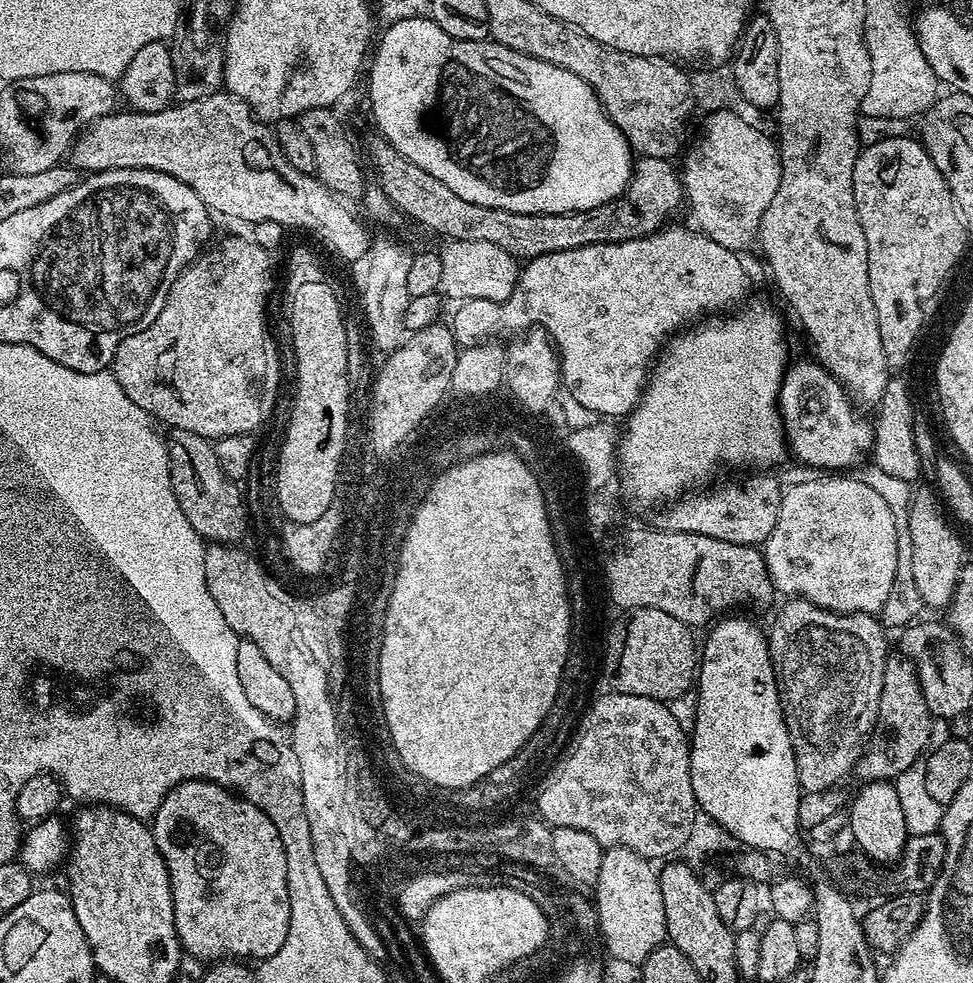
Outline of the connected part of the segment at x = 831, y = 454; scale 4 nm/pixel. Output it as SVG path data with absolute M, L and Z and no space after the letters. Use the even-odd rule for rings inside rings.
M819 363L796 364L787 369L786 379L782 385L782 400L785 405L792 404L783 409L784 426L787 439L790 441L790 452L797 456L804 464L816 468L812 470L852 470L863 456L869 455L873 441L873 425L864 420L859 420L852 413L853 403L849 400L840 383L832 377L827 369Z

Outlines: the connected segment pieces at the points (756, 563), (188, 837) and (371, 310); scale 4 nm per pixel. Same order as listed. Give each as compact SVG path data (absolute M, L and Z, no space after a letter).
M720 540L720 541L718 541L717 544L708 544L708 548L704 548L704 560L700 560L700 576L696 576L696 600L700 600L700 612L704 612L704 616L712 616L714 618L719 617L721 614L724 614L724 613L719 614L719 612L724 612L727 610L727 608L736 608L739 606L739 604L752 603L753 606L756 608L764 608L767 606L768 603L771 602L772 596L774 597L774 585L772 583L772 575L769 574L769 572L768 572L768 567L766 566L766 562L764 561L764 553L763 553L763 551L761 551L761 549L759 547L756 547L756 546L738 546L734 542L725 542L725 540Z
M189 778L180 781L180 783L175 784L175 786L169 790L164 801L158 806L155 816L152 817L150 827L152 829L152 836L156 839L158 850L162 854L162 858L168 867L168 877L170 878L170 886L172 887L172 901L174 902L174 926L176 927L176 936L180 939L181 949L183 949L187 955L189 952L196 960L212 960L208 962L228 962L233 958L244 958L240 956L256 956L255 958L263 958L265 956L274 955L282 946L282 942L286 942L286 934L290 926L290 894L288 893L288 883L286 882L286 840L285 837L281 835L280 829L274 826L274 822L270 822L270 818L266 818L266 814L262 810L258 810L257 804L251 804L249 800L222 787L221 784L214 784L212 781L203 778Z
M382 238L369 245L367 251L351 265L352 280L362 290L362 302L375 344L386 354L397 350L404 343L408 329L404 312L412 302L407 277L415 253L402 248L398 243Z

